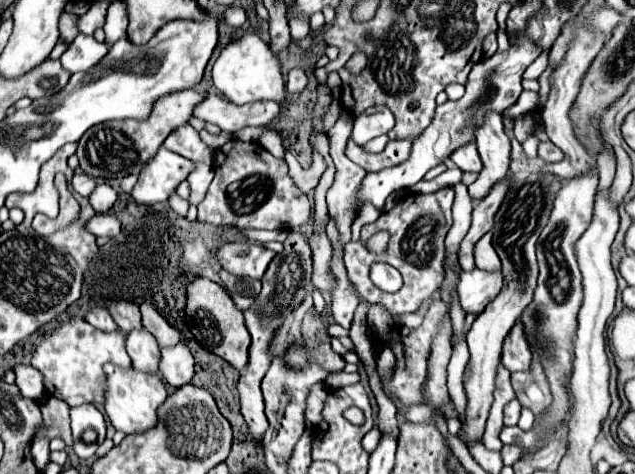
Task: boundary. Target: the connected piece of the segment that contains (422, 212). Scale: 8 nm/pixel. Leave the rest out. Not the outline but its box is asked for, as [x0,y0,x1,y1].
[344,187,453,315]

